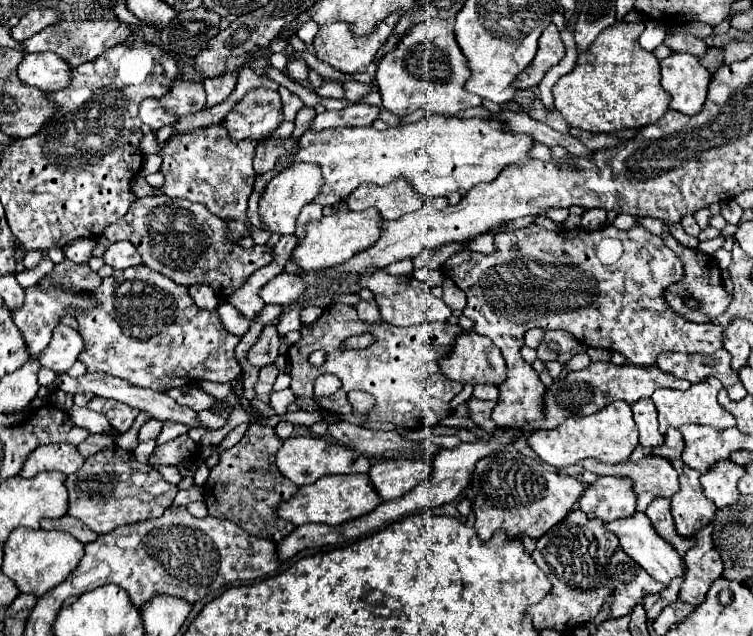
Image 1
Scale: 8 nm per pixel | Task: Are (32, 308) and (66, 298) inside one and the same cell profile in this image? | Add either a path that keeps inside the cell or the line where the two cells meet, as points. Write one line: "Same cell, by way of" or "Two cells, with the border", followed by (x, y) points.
Same cell, by way of (37, 310)

